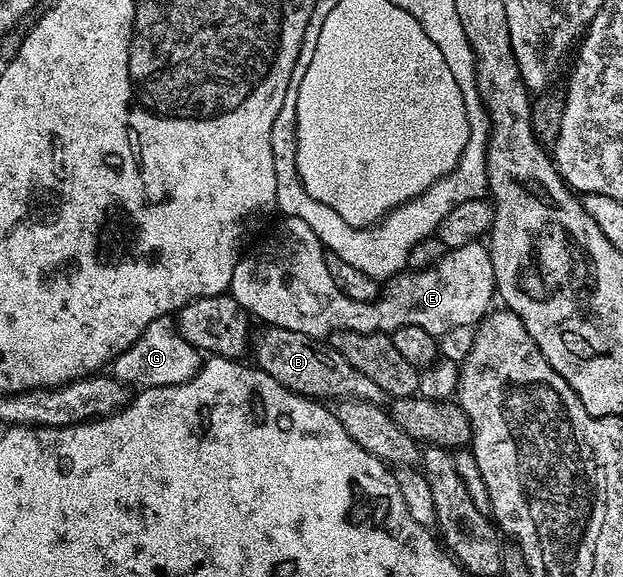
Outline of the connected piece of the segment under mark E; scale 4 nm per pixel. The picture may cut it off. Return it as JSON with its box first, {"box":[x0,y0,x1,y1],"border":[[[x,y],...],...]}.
{"box":[230,216,496,339],"border":[[[285,216],[284,221],[280,221],[252,250],[245,252],[237,261],[234,267],[234,275],[232,276],[232,283],[230,286],[230,295],[236,300],[239,305],[245,309],[253,318],[256,317],[265,326],[277,325],[278,327],[286,327],[290,331],[298,331],[304,333],[308,337],[317,339],[327,338],[329,335],[343,331],[346,333],[387,333],[392,334],[395,329],[400,325],[413,325],[414,327],[422,327],[422,331],[426,331],[431,337],[440,339],[443,338],[443,333],[452,333],[455,329],[464,329],[475,326],[481,319],[487,317],[490,310],[493,308],[492,297],[494,301],[494,294],[496,293],[496,280],[494,279],[494,267],[492,266],[492,257],[488,254],[487,244],[481,243],[479,240],[467,241],[462,247],[457,249],[449,249],[445,252],[444,258],[436,265],[429,266],[428,269],[417,269],[415,271],[401,271],[391,278],[383,286],[382,292],[379,297],[374,301],[359,301],[358,299],[350,299],[350,295],[342,295],[342,291],[338,291],[338,287],[334,287],[334,279],[330,279],[330,271],[326,267],[326,259],[324,254],[325,247],[318,239],[318,235],[314,235],[314,231],[310,231],[310,226],[302,223],[302,219],[297,217]]]}

